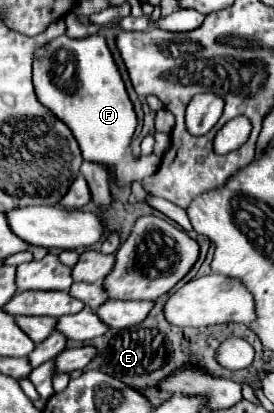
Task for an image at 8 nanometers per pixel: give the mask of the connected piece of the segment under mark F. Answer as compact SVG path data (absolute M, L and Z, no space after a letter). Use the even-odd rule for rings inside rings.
M92 34L92 36L76 38L76 40L68 38L68 36L58 36L58 38L50 40L46 46L38 48L34 52L34 60L32 60L32 84L34 84L34 92L36 92L36 98L40 100L40 104L44 104L48 110L52 110L54 116L72 130L72 134L76 136L76 140L80 144L84 160L108 164L108 168L112 170L112 184L122 186L122 184L130 184L130 182L142 182L146 176L152 176L156 172L156 168L160 166L160 158L134 160L130 156L130 142L132 142L132 134L136 128L136 114L134 114L132 102L126 94L120 70L112 58L112 52L102 34ZM68 68L72 70L74 80L72 80L72 84L66 84L70 88L62 88L64 82L60 80L60 76Z

